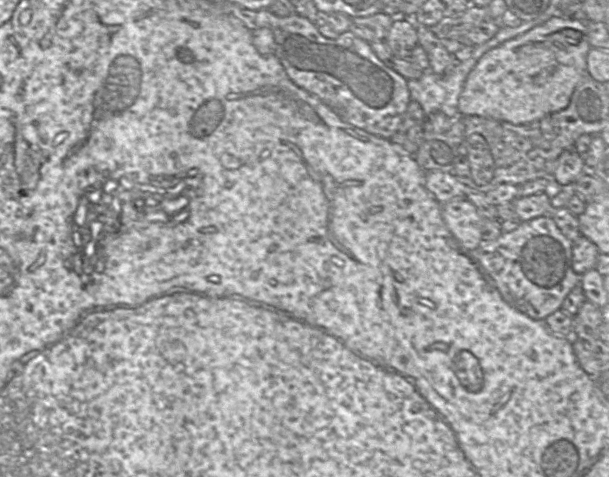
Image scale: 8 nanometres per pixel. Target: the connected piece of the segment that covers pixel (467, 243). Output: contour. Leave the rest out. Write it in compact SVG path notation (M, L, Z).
M456 197L441 206L441 215L458 243L468 251L477 249L482 241L483 218L466 197Z

